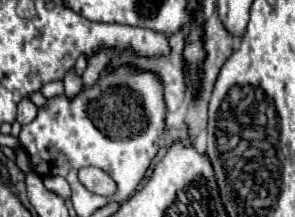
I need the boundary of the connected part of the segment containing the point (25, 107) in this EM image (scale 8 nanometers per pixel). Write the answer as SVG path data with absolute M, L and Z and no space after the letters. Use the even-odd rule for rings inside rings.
M23 97L23 99L17 103L17 121L19 121L21 125L25 125L25 123L31 123L31 121L35 119L35 115L37 115L37 107L31 103L29 97Z

